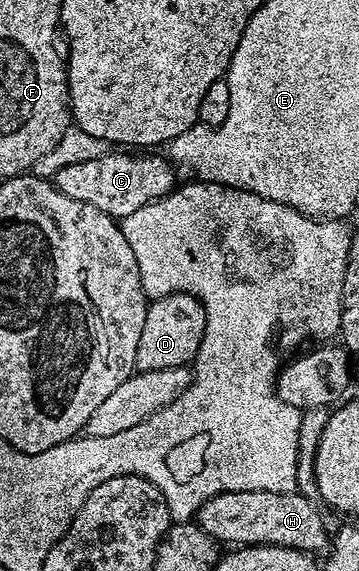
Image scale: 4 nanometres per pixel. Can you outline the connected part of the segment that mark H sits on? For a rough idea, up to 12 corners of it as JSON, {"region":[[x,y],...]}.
{"region":[[302,493],[207,500],[198,528],[218,544],[316,555],[331,535]]}

